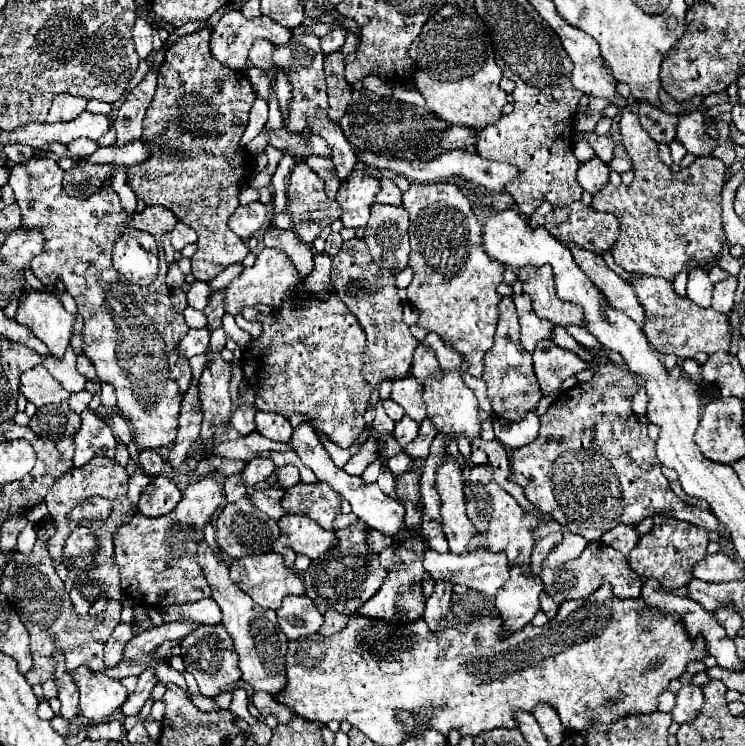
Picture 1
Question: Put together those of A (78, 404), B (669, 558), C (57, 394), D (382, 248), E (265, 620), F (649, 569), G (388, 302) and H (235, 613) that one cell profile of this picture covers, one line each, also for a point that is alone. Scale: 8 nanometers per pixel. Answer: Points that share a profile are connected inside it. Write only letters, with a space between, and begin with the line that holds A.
A
B F
C
D
E H
G

